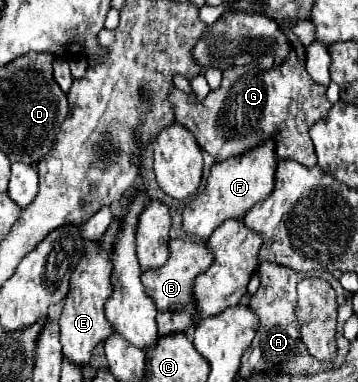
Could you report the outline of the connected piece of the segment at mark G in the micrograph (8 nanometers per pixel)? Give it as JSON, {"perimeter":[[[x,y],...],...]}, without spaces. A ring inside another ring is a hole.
{"perimeter":[[[290,47],[288,59],[276,69],[262,71],[252,65],[242,65],[226,69],[222,75],[220,89],[208,93],[204,101],[198,101],[194,93],[186,95],[178,89],[170,93],[176,121],[194,133],[198,145],[210,153],[214,161],[242,155],[274,137],[276,155],[280,159],[294,159],[306,167],[316,165],[316,153],[308,131],[318,119],[328,115],[332,105],[326,99],[326,87],[314,83],[294,47]]]}

